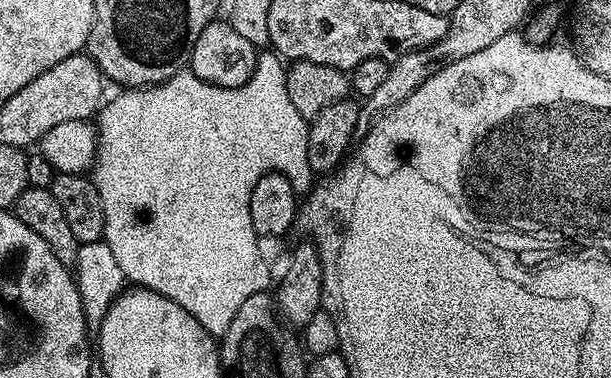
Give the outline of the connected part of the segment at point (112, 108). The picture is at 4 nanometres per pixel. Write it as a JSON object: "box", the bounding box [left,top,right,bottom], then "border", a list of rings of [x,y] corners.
{"box":[90,53,314,337],"border":[[[275,53],[261,54],[256,60],[256,68],[241,87],[219,87],[202,81],[190,69],[171,75],[164,83],[149,85],[141,89],[124,89],[112,100],[99,108],[98,111],[98,146],[96,162],[90,172],[90,178],[96,184],[98,197],[102,197],[102,209],[106,209],[106,229],[103,240],[108,243],[114,253],[118,266],[122,269],[125,280],[129,284],[143,287],[145,291],[153,291],[162,297],[170,297],[186,313],[190,313],[213,337],[222,337],[226,329],[230,329],[230,321],[234,321],[234,313],[242,309],[249,297],[254,293],[268,291],[272,275],[268,272],[268,263],[260,252],[261,240],[258,238],[254,225],[250,221],[250,193],[254,193],[254,185],[266,173],[278,171],[286,176],[290,185],[294,185],[297,196],[307,196],[314,186],[314,173],[310,169],[310,153],[308,152],[309,120],[294,109],[294,101],[290,101],[288,88],[288,67],[285,60]]]}

